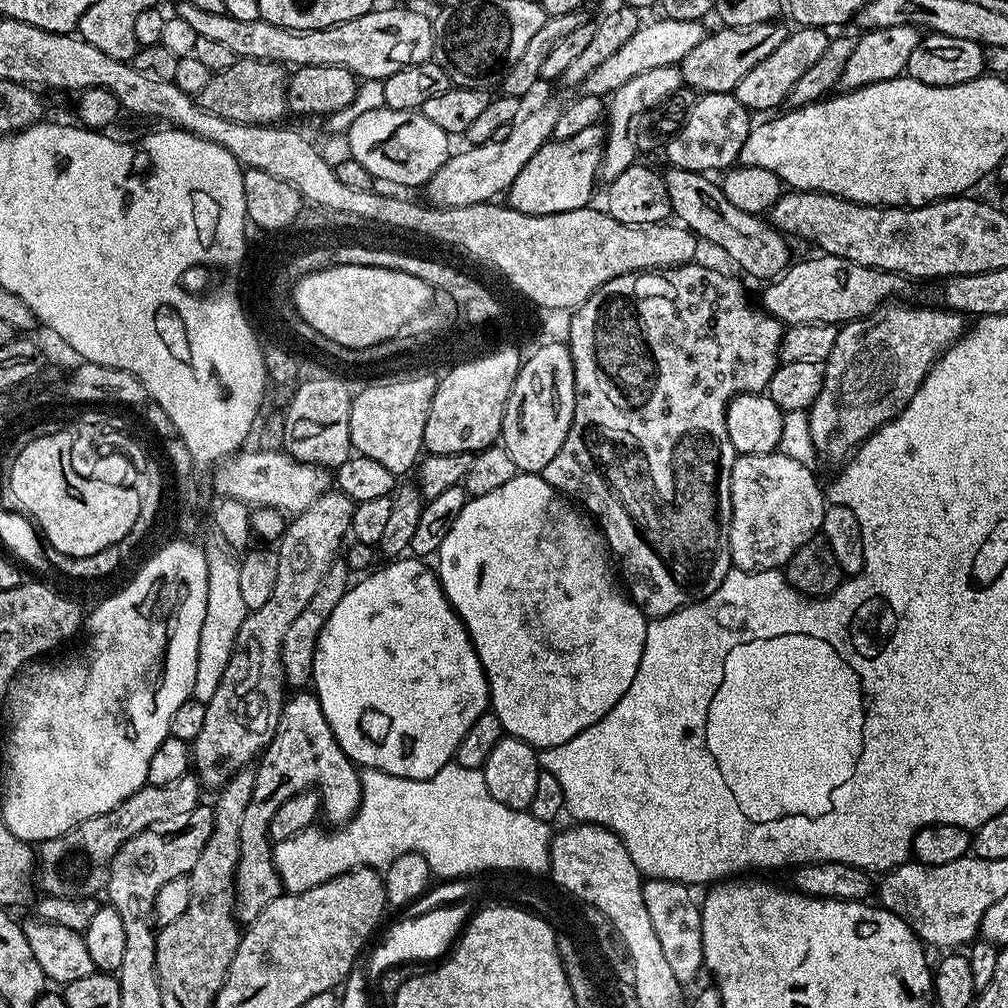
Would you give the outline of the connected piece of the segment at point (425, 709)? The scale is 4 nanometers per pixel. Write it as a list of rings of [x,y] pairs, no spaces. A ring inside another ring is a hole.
[[[396,558],[385,564],[388,564],[385,568],[378,569],[377,567],[369,571],[363,578],[357,579],[360,581],[357,584],[355,581],[342,598],[342,602],[334,606],[334,614],[326,618],[326,626],[318,638],[318,646],[314,654],[311,683],[314,685],[317,698],[320,699],[320,709],[334,738],[340,743],[340,749],[352,759],[353,764],[364,768],[377,768],[398,778],[425,780],[438,774],[438,770],[453,763],[458,750],[458,742],[466,738],[466,730],[470,730],[470,726],[478,722],[482,713],[489,711],[488,679],[482,662],[474,650],[472,639],[468,637],[466,626],[460,620],[460,615],[453,610],[451,602],[448,601],[442,590],[439,575],[433,569],[431,572],[424,565],[427,563],[420,558]]]

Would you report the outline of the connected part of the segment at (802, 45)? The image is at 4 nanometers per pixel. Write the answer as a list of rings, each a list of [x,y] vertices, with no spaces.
[[[823,28],[793,31],[788,39],[782,42],[782,46],[778,50],[774,50],[774,54],[766,54],[766,58],[762,58],[762,62],[758,62],[758,66],[752,67],[750,74],[744,75],[742,82],[736,87],[735,95],[739,96],[749,113],[771,113],[772,107],[776,108],[787,101],[790,90],[794,90],[794,82],[798,78],[802,78],[802,74],[806,70],[810,70],[810,66],[814,62],[818,62],[818,58],[822,58],[822,54],[826,54],[829,39],[829,33]]]

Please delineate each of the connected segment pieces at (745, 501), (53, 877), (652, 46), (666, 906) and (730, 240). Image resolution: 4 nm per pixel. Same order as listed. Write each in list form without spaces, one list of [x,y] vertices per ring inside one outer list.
[[[779,450],[766,454],[737,455],[730,474],[732,517],[728,537],[730,538],[732,568],[740,568],[743,572],[765,572],[771,568],[783,569],[788,559],[806,541],[811,540],[823,529],[826,492],[822,484],[820,488],[812,470],[809,465],[785,456]]]
[[[192,774],[164,788],[147,783],[114,810],[82,822],[58,838],[43,841],[38,848],[38,884],[40,880],[43,891],[50,896],[65,896],[71,900],[99,897],[99,892],[101,895],[107,889],[108,867],[119,848],[136,834],[142,834],[142,830],[170,822],[170,818],[178,818],[178,814],[190,814],[190,810],[201,803],[200,792],[202,785]]]
[[[659,18],[641,23],[640,29],[622,46],[622,50],[617,50],[615,54],[606,58],[602,66],[598,66],[590,73],[582,85],[583,91],[589,96],[607,97],[609,94],[616,92],[618,86],[626,86],[630,78],[638,78],[638,74],[646,74],[646,70],[654,70],[654,66],[670,66],[671,64],[679,65],[681,60],[702,42],[706,35],[705,25],[698,20],[690,22],[678,22],[667,18]]]
[[[644,880],[644,901],[646,914],[650,914],[650,926],[654,926],[654,934],[658,934],[662,955],[670,965],[674,978],[685,986],[691,985],[691,980],[704,968],[700,904],[697,897],[696,900],[692,897],[692,892],[689,885],[673,880]]]
[[[671,166],[665,169],[662,175],[666,182],[666,194],[670,194],[672,216],[701,241],[709,240],[714,247],[721,248],[746,275],[772,282],[793,263],[794,255],[788,249],[789,237],[772,227],[763,215],[755,216],[746,214],[746,210],[738,210],[738,206],[732,205],[726,194],[722,194],[715,179],[702,172]]]

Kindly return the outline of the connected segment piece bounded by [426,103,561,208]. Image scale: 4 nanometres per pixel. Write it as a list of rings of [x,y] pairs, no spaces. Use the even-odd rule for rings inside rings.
[[[544,104],[533,112],[525,111],[512,124],[510,135],[506,142],[488,140],[484,144],[474,144],[465,147],[465,152],[449,155],[448,161],[429,178],[426,185],[427,199],[433,205],[441,208],[454,206],[470,206],[471,204],[486,204],[497,199],[499,194],[507,193],[509,186],[518,178],[522,166],[538,154],[540,147],[552,139],[554,122],[558,122],[561,105]]]

